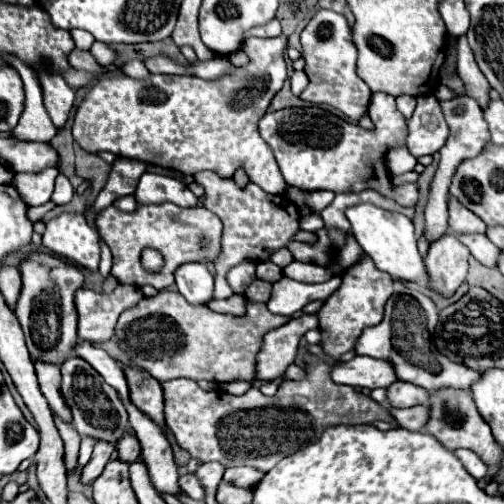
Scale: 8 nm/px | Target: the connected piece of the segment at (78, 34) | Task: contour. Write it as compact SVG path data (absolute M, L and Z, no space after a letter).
M73 29L71 35L73 35L75 45L77 45L79 49L89 49L89 47L93 45L93 41L95 41L87 31L81 31L81 29Z

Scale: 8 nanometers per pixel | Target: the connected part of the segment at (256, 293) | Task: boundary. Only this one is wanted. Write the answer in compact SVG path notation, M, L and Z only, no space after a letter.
M253 281L249 287L247 287L247 297L251 301L263 301L267 303L269 301L269 295L271 295L271 283L265 283L265 281Z

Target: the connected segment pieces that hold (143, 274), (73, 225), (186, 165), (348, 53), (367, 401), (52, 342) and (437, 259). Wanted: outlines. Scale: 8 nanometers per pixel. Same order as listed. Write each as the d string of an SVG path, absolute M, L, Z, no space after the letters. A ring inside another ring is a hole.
M161 203L161 205L145 205L145 207L137 205L135 211L125 213L119 211L119 207L109 205L103 211L99 211L95 225L101 239L107 243L107 247L113 253L111 275L119 283L127 283L135 287L143 287L149 283L157 291L167 289L173 285L173 273L179 265L189 261L199 261L209 265L221 253L219 241L221 241L223 223L215 213L211 213L205 207L181 209L173 203ZM145 247L155 247L165 257L165 265L159 273L145 271L145 267L141 265L141 251Z
M65 211L47 221L43 231L43 245L73 263L97 271L101 257L99 235L87 223L85 215Z
M279 35L275 39L251 37L245 41L245 51L249 63L243 67L233 67L229 75L205 81L199 77L179 77L179 75L147 75L145 79L131 79L123 73L107 75L99 79L77 105L73 121L73 139L87 153L109 151L117 157L137 159L149 165L157 165L171 171L181 171L185 175L195 175L197 171L217 171L221 177L233 177L237 169L243 169L253 183L263 191L273 195L283 195L287 189L283 175L277 167L273 151L261 139L257 131L259 119L267 113L271 99L281 91L287 79L287 67L283 61L283 51L287 47L287 37Z
M319 9L307 27L301 31L301 57L305 59L305 75L309 77L309 85L299 95L303 101L311 103L325 103L341 113L345 113L351 121L359 121L367 115L371 89L359 79L355 71L357 61L357 47L351 41L349 23L341 13Z
M305 355L303 361L305 361L307 377L301 381L285 379L273 397L265 397L257 387L251 387L243 395L229 395L227 391L221 391L221 389L205 391L193 379L185 379L185 377L161 383L163 399L165 399L165 423L173 431L177 445L189 451L191 457L197 457L203 463L219 461L225 467L247 465L261 473L267 473L271 471L273 465L285 459L285 455L293 455L293 451L299 451L301 447L315 443L321 437L321 433L331 425L341 425L341 423L361 425L361 423L373 423L373 421L387 421L395 425L389 415L389 407L375 403L369 395L363 395L353 387L335 385L329 377L331 365L323 361L319 355Z
M31 251L25 259L21 259L19 271L23 285L15 305L15 315L25 331L31 359L61 363L61 355L69 355L77 343L77 309L73 295L83 285L85 277L73 263L39 251Z
M453 235L441 237L429 247L425 269L429 275L427 287L443 297L451 297L467 275L469 249Z

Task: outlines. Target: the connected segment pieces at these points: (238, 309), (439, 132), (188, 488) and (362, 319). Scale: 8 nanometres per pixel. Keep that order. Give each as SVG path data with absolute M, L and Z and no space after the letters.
M233 295L225 301L217 301L217 299L211 299L209 303L205 303L209 309L213 311L219 311L219 313L231 313L231 315L245 315L245 301L243 301L243 295Z
M419 95L417 109L407 123L409 135L405 147L413 157L437 153L449 135L449 127L443 119L439 101L435 95Z
M183 473L179 475L179 487L191 497L191 499L205 499L205 489L199 485L197 477L193 473Z
M363 255L359 263L345 269L341 279L343 279L341 287L317 311L319 331L321 331L321 349L333 361L337 361L343 353L353 349L355 341L359 339L365 327L373 327L381 323L385 303L389 295L393 295L393 277L373 267L373 261L367 255Z

